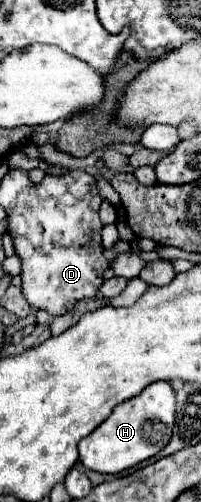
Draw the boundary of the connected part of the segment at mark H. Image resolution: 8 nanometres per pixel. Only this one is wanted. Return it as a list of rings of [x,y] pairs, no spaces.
[[[150,383],[140,395],[116,405],[112,415],[78,443],[80,461],[98,473],[120,473],[162,451],[174,429],[176,393],[170,383]]]

